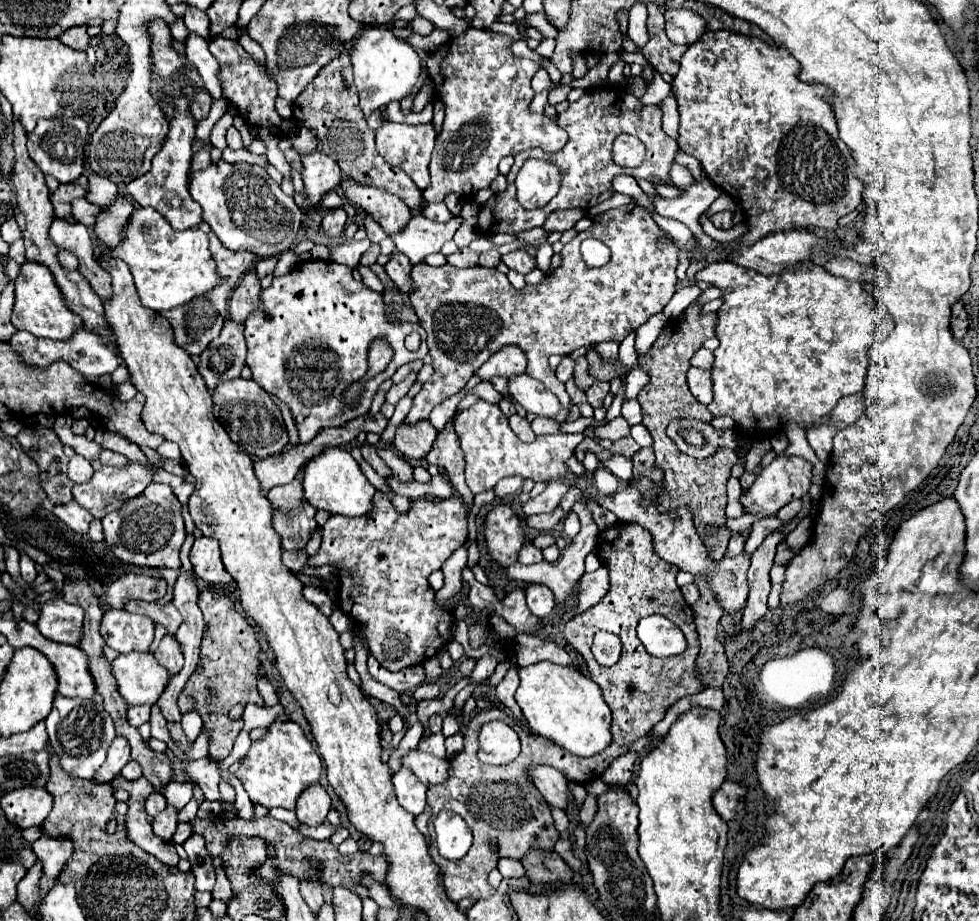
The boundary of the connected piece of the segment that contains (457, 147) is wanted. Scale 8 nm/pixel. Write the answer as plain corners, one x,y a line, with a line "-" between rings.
469,28
463,38
451,38
427,52
425,64
433,88
445,104
445,122
431,156
431,186
423,192
425,202
443,202
449,194
473,200
477,190
489,188
497,178
501,158
529,148
557,152
567,142
567,132
561,126
543,124
543,116
529,112
535,62
517,58
509,50
511,44
511,36

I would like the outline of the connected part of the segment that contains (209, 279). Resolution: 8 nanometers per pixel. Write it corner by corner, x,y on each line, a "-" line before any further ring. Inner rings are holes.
135,206
127,226
123,228
123,242
113,248
103,248
101,258
121,258
135,280
137,294
143,306
163,312
183,306
189,300
209,292
217,282
215,262
209,256
209,238
201,230
175,232
171,224
153,208

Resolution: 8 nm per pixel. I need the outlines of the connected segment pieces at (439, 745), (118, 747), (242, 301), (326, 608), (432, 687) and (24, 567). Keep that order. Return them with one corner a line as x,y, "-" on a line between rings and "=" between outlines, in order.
439,732
439,734
433,734
433,736
423,736
423,738
419,740
419,746
417,746
417,750
431,752
431,754
438,755
440,758
445,758
445,736
443,736
441,732
=
117,736
113,740
113,744
109,746
109,752
107,752
107,758
105,758
103,766
97,770
97,774
93,774
91,782
95,782
95,784
111,782
129,760
131,760
129,758
129,744
125,742
125,738
=
249,270
243,280
239,280
239,284
235,286
231,300
229,300
229,312
231,318
237,322
245,322
247,316
251,314
251,310
255,310
259,306
259,290
261,284
257,280
255,270
=
305,586
305,588
303,588
303,596
305,596
307,600
311,600
325,616
331,614
331,610
333,610
333,600
331,600
331,596
329,596
325,590
315,588
315,586
=
425,682
425,684
419,684
413,692
413,700
419,702
419,700
427,700
427,698
439,698
439,686
435,682
=
23,551
19,552
20,555
20,572
23,580
31,584
37,577
38,573
35,568
35,563
30,557

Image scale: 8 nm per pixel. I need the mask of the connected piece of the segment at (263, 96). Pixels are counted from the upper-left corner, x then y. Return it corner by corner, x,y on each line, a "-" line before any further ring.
215,38
209,42
211,54
219,60
219,80
223,86
223,98
227,98
231,104
237,106
239,114
245,118
245,122
249,126
259,126
261,128
261,120
265,120
265,126
281,136
281,128
289,128
287,132
293,134
295,128
299,128
299,124
295,120
283,120
279,118
277,110
275,110
275,98
277,98
277,86
273,80
269,80
267,70
259,64
253,62
253,58
245,52
245,48
239,42
233,40
225,40
225,38

